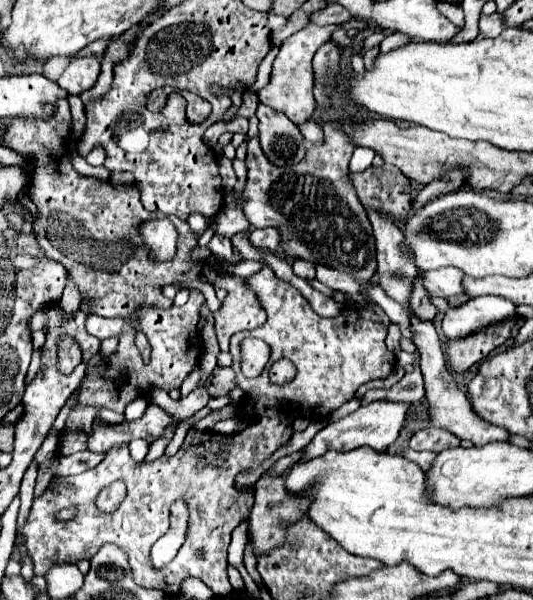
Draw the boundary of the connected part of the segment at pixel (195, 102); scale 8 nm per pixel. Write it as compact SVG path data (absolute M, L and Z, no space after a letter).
M179 91L185 99L187 99L186 115L190 122L199 123L203 119L207 119L207 115L211 113L211 103L201 99L199 95L193 95L189 91Z

